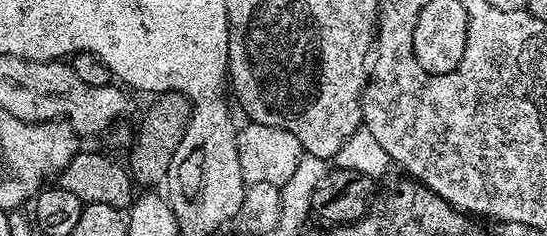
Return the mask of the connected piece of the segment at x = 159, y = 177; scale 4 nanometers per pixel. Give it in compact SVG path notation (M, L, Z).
M174 90L166 94L158 94L145 110L141 118L141 127L137 130L137 139L129 150L127 169L129 177L141 188L157 188L164 183L167 172L171 168L171 156L175 156L175 148L179 148L179 140L183 132L187 132L187 124L193 121L193 104L187 96Z

